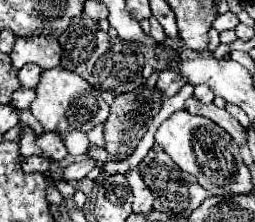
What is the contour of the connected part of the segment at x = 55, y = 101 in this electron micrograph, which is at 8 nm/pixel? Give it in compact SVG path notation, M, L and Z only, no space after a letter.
M62 67L46 69L40 77L40 83L36 87L36 99L30 105L32 115L40 121L44 131L54 131L58 135L68 135L74 129L80 131L90 131L98 119L108 117L108 105L102 99L100 91L94 89L88 81L84 81L80 75L66 71Z

